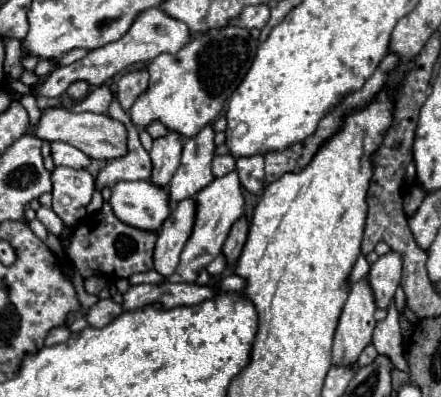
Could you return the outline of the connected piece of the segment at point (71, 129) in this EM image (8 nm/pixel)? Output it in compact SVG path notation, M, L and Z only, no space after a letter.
M48 107L42 111L38 123L30 127L30 133L40 137L42 141L64 141L78 147L90 159L116 159L126 153L126 129L120 121L114 121L108 115L96 113L74 113L64 107Z

